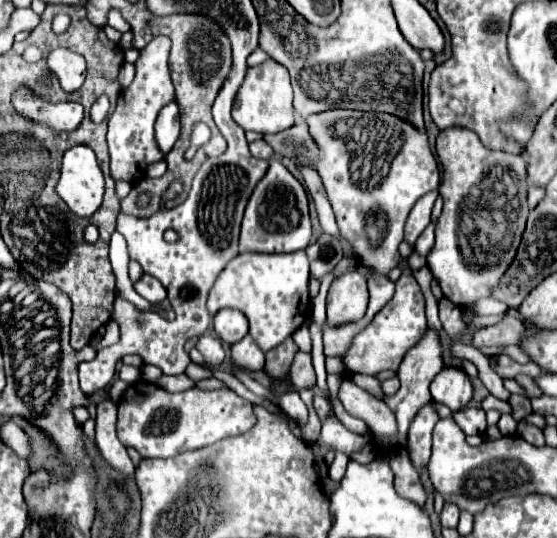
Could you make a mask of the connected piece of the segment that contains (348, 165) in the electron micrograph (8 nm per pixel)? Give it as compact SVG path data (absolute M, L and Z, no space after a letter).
M329 109L323 113L315 113L305 121L309 125L311 137L315 137L315 143L321 151L317 173L335 211L339 231L353 245L353 251L357 255L355 263L343 259L337 265L337 275L345 273L347 269L375 269L375 275L367 277L371 299L365 317L357 323L337 327L331 327L327 323L323 325L325 355L341 357L347 351L353 335L363 331L369 321L391 301L395 285L385 279L385 273L389 273L401 261L397 247L403 241L405 219L415 201L431 189L437 189L441 179L437 161L427 145L427 133L417 131L399 117L387 113Z

